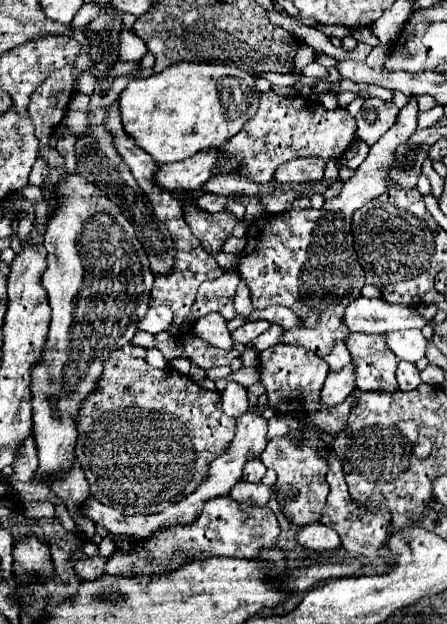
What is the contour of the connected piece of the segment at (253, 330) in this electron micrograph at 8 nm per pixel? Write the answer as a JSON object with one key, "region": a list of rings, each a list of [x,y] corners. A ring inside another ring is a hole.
{"region":[[[247,321],[243,327],[231,331],[231,337],[233,337],[235,343],[245,345],[245,343],[253,341],[257,335],[261,335],[263,331],[267,331],[269,327],[271,327],[269,321]]]}

